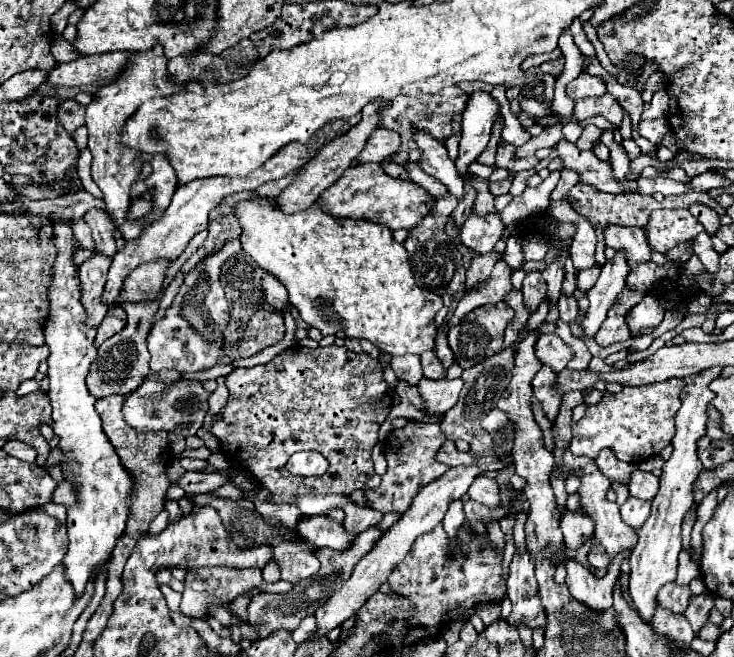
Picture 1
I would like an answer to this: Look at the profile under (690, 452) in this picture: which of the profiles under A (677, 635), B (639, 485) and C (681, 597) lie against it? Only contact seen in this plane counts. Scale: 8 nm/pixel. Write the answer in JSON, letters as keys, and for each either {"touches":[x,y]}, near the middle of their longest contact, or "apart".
{"A":{"touches":[654,611]},"B":{"touches":[657,488]},"C":{"touches":[660,589]}}

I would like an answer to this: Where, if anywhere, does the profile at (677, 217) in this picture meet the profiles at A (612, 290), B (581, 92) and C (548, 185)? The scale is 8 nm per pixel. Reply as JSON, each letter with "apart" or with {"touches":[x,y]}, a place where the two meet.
{"A":"apart","B":"apart","C":"apart"}

